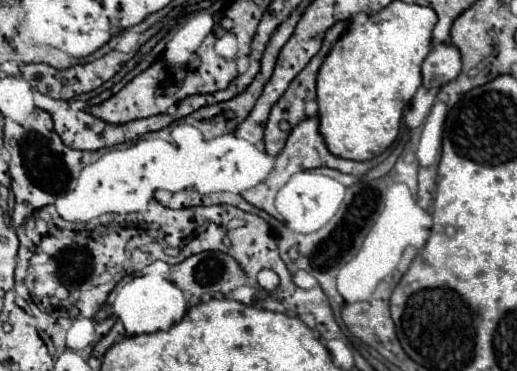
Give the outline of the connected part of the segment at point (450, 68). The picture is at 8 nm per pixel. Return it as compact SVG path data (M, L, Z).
M433 44L429 56L423 62L423 86L439 88L451 82L461 72L461 56L455 46L449 44Z

